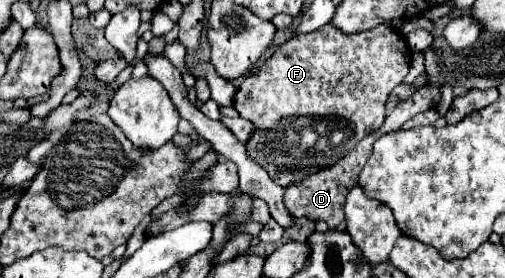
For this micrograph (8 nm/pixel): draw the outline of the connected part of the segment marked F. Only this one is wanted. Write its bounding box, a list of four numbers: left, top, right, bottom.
[233,25,411,187]

